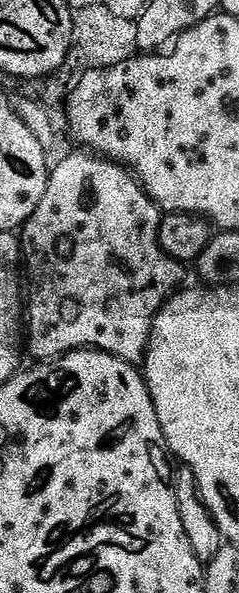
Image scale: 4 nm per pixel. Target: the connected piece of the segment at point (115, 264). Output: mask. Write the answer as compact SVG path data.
M77 149L74 155L61 159L49 172L47 193L43 193L43 201L39 201L39 209L31 213L31 217L20 232L21 250L23 252L24 270L29 270L29 287L27 283L27 351L34 355L37 361L52 361L60 359L69 351L105 351L108 355L119 357L134 365L140 364L145 357L145 347L149 343L149 334L153 328L153 319L161 312L166 299L171 298L182 286L186 268L173 259L159 245L159 225L163 212L145 188L137 182L137 176L113 160L96 153L86 153Z

